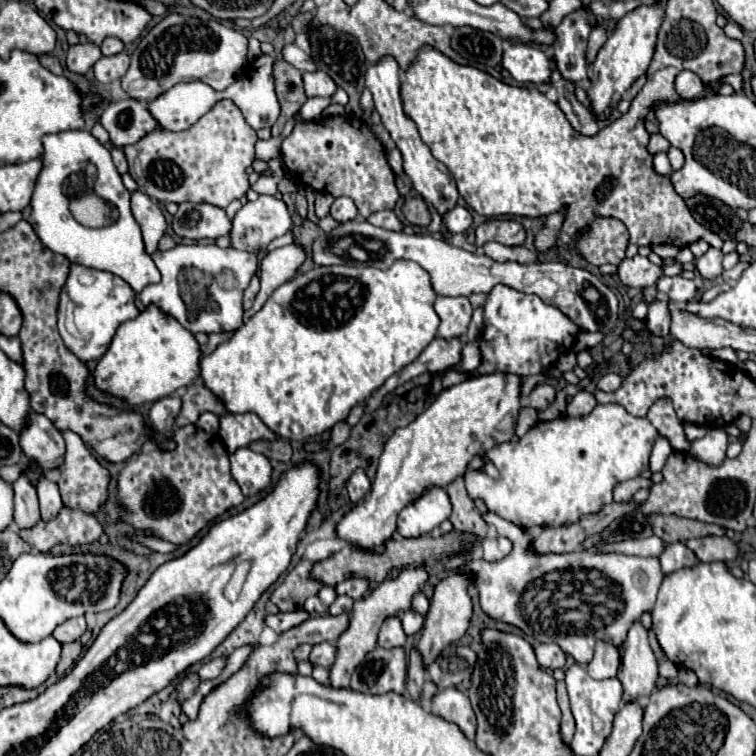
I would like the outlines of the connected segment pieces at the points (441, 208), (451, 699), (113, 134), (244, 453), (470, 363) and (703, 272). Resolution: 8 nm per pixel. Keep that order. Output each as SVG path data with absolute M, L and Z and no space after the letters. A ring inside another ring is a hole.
M384 58L378 64L372 64L366 72L366 86L370 88L372 96L374 96L374 106L382 118L384 128L390 132L394 144L398 146L398 150L402 152L402 164L404 164L404 172L410 176L414 190L418 194L422 194L422 198L426 202L432 202L434 208L438 210L438 214L444 214L446 210L450 210L452 206L456 206L458 202L458 190L454 184L452 174L448 172L448 168L436 160L430 152L430 148L422 142L416 124L404 114L404 106L400 102L400 68L394 62L394 58Z
M444 688L432 698L432 714L442 716L460 726L460 730L474 740L476 734L476 716L472 712L470 700L456 688Z
M120 100L106 106L100 116L102 126L110 134L110 142L118 148L136 144L146 134L162 128L140 100Z
M238 448L230 456L230 464L232 464L232 478L238 482L244 496L258 494L270 484L272 466L264 454L252 452L250 448Z
M476 342L466 344L466 346L464 346L464 360L462 360L462 364L456 366L456 368L460 368L460 370L470 370L470 372L472 372L472 370L476 370L480 364L482 364L480 346L478 346Z
M710 248L704 256L696 260L696 270L706 280L718 278L722 274L722 252L718 248Z

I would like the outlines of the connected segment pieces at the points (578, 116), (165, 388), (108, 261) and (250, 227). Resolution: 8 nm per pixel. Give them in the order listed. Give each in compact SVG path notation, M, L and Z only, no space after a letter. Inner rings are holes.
M552 68L550 82L548 82L556 92L558 92L558 106L560 110L568 116L570 124L586 136L592 136L598 132L596 118L592 116L592 110L586 108L578 98L576 98L576 84L572 80L562 78L558 68Z
M148 306L138 318L124 322L108 352L98 360L94 382L100 390L110 392L130 404L156 402L170 396L182 386L190 386L200 378L202 350L190 330L184 330L176 318L168 318L158 306Z
M68 130L58 134L48 134L42 138L44 154L42 154L42 172L36 180L36 188L30 200L30 206L22 210L24 218L34 226L40 242L48 246L52 252L66 256L74 264L82 264L94 270L104 270L120 276L126 280L136 292L144 290L148 284L160 282L160 272L156 270L156 264L152 262L150 254L144 250L142 234L138 222L132 218L130 210L130 192L126 190L122 176L118 174L116 166L112 164L110 150L100 144L88 130ZM86 164L96 166L96 182L92 192L106 202L114 204L118 208L118 220L104 228L86 228L78 224L70 210L68 210L68 198L62 192L62 182L70 176L80 172Z
M260 196L256 202L246 202L232 220L232 246L246 252L264 250L274 238L284 236L292 228L292 216L284 200Z

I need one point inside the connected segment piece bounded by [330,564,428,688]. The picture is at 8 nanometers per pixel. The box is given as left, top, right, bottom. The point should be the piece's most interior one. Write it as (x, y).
(394, 595)

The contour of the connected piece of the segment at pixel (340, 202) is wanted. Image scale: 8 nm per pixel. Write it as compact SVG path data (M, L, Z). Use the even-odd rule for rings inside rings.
M342 196L342 198L334 200L330 216L334 220L338 220L338 222L348 222L348 220L356 220L358 218L358 210L356 210L356 204L352 202L352 198Z

